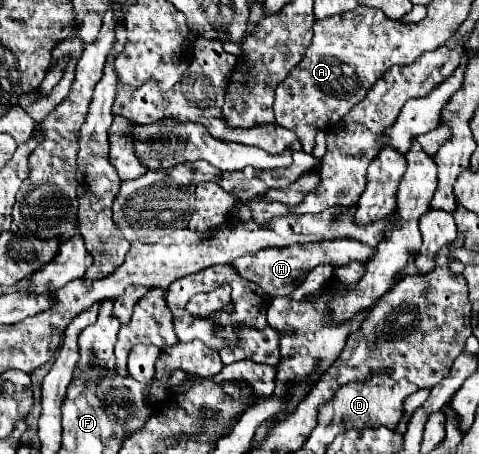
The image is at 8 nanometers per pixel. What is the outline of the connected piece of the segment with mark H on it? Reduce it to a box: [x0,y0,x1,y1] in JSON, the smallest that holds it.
[229,238,377,298]

